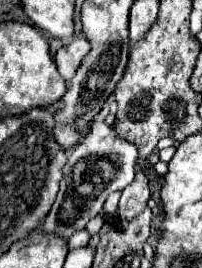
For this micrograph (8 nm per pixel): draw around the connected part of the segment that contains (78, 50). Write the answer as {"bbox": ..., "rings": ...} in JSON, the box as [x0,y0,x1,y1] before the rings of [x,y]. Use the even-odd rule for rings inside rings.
{"bbox":[55,37,91,81],"rings":[[[75,37],[69,45],[61,47],[55,53],[55,65],[59,69],[59,75],[65,81],[71,81],[71,77],[75,75],[77,67],[81,65],[81,61],[89,53],[89,49],[91,49],[91,45],[89,45],[89,41],[85,41],[85,37]]]}

